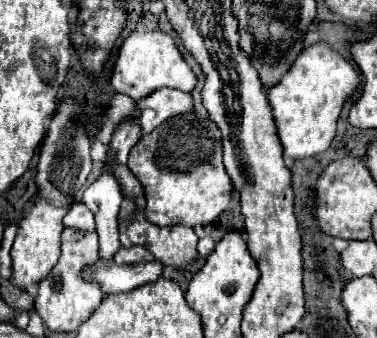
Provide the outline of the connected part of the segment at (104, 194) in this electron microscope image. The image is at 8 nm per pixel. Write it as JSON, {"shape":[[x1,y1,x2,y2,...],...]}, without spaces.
{"shape":[[112,170,102,174,84,190,82,202,96,216,96,234,100,238,100,258,112,260,112,254,120,248,118,240,118,210,122,202,122,186]]}

